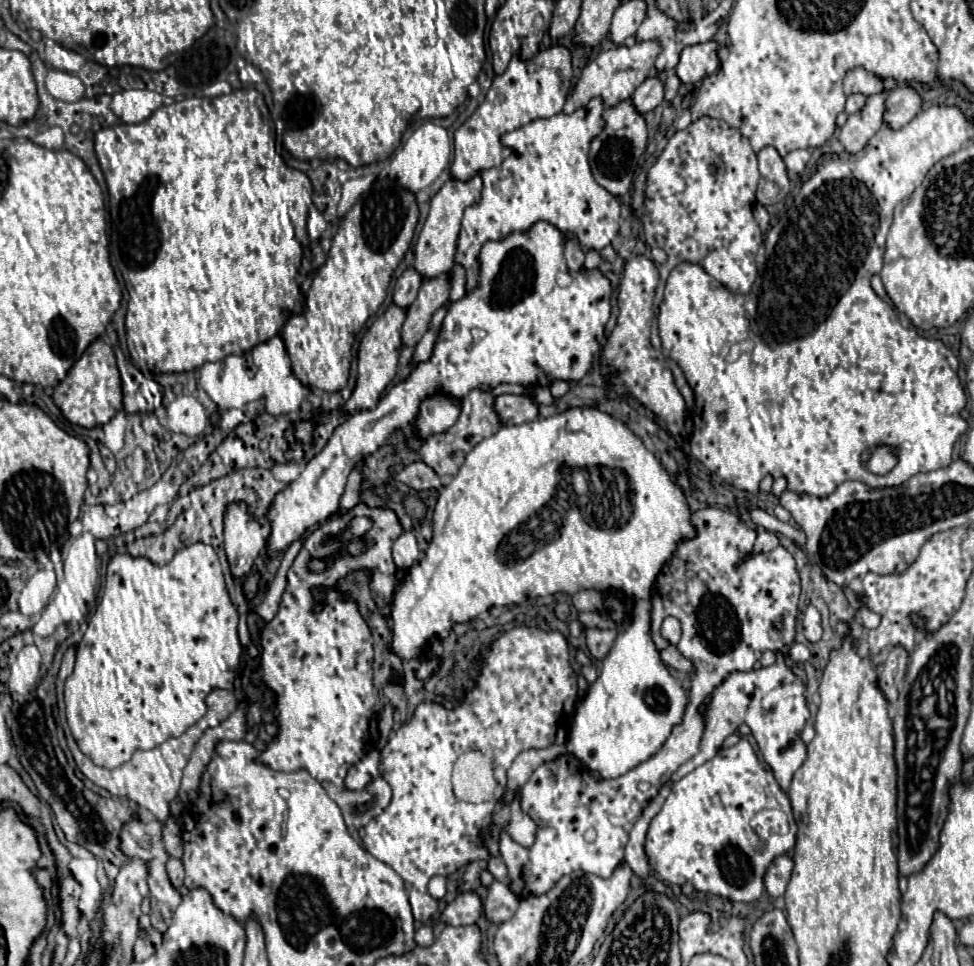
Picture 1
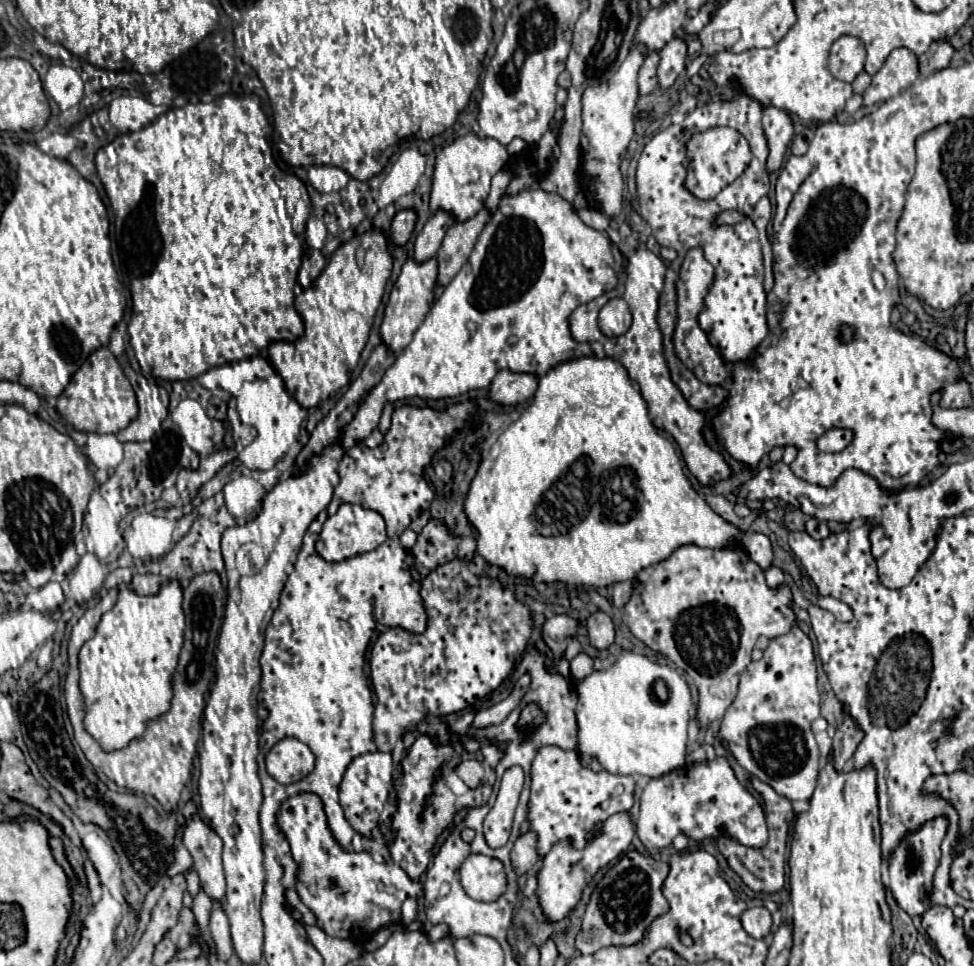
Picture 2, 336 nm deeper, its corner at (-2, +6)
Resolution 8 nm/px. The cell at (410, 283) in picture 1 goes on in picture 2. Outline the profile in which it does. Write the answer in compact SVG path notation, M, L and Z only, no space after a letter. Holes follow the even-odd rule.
M437 211L435 215L429 217L423 231L415 239L413 259L417 263L423 263L423 261L429 261L431 257L435 257L435 253L441 247L443 237L445 237L445 233L449 229L449 223L453 223L453 217L447 215L445 211Z

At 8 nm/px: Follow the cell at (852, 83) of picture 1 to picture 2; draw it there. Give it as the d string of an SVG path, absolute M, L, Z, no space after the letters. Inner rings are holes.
M845 35L833 43L829 55L829 71L833 77L851 83L863 71L863 65L865 65L865 47L861 39Z

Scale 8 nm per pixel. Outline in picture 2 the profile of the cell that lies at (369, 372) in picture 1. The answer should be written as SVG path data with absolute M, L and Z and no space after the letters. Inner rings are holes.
M407 259L399 279L395 281L387 307L385 307L385 317L381 323L381 339L383 343L389 347L391 353L399 353L403 351L411 339L413 333L417 331L419 323L423 323L423 315L427 315L427 311L431 309L431 297L433 297L433 289L435 289L435 277L437 277L437 263L435 259L429 259L425 263L417 263L413 259Z

